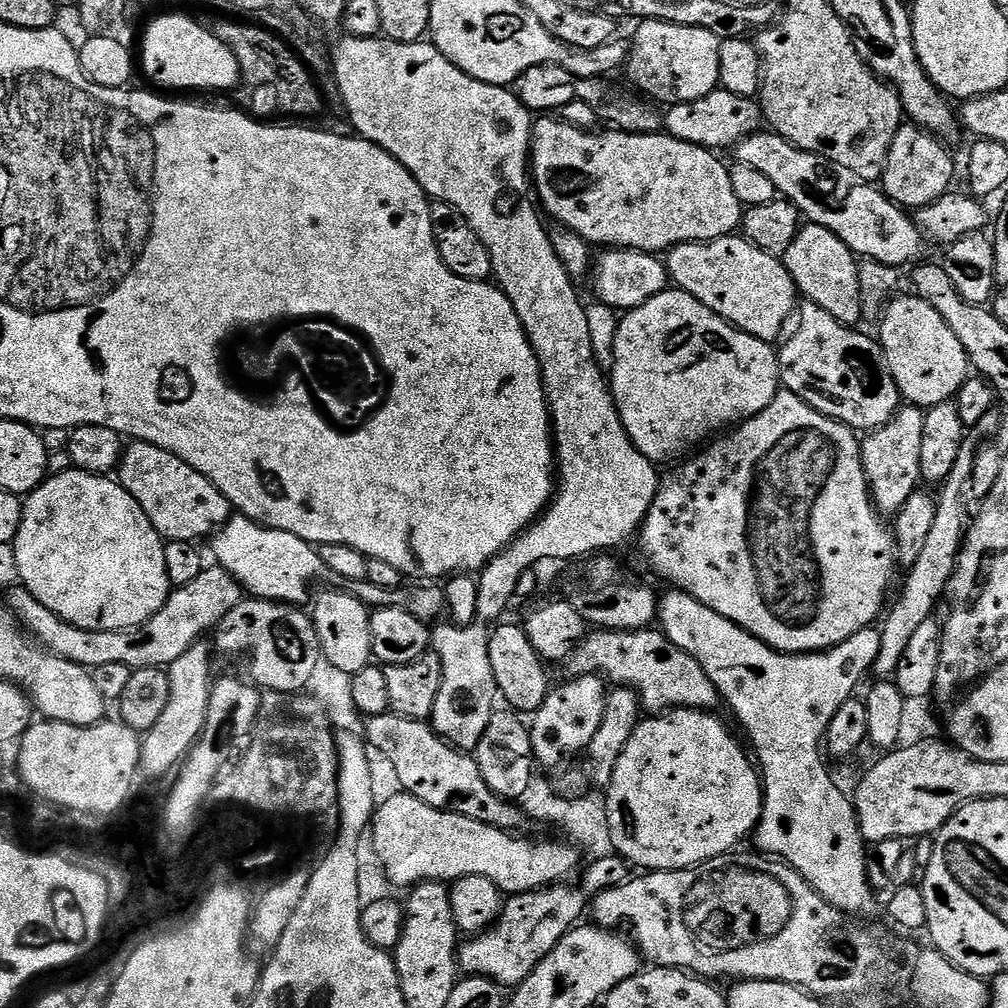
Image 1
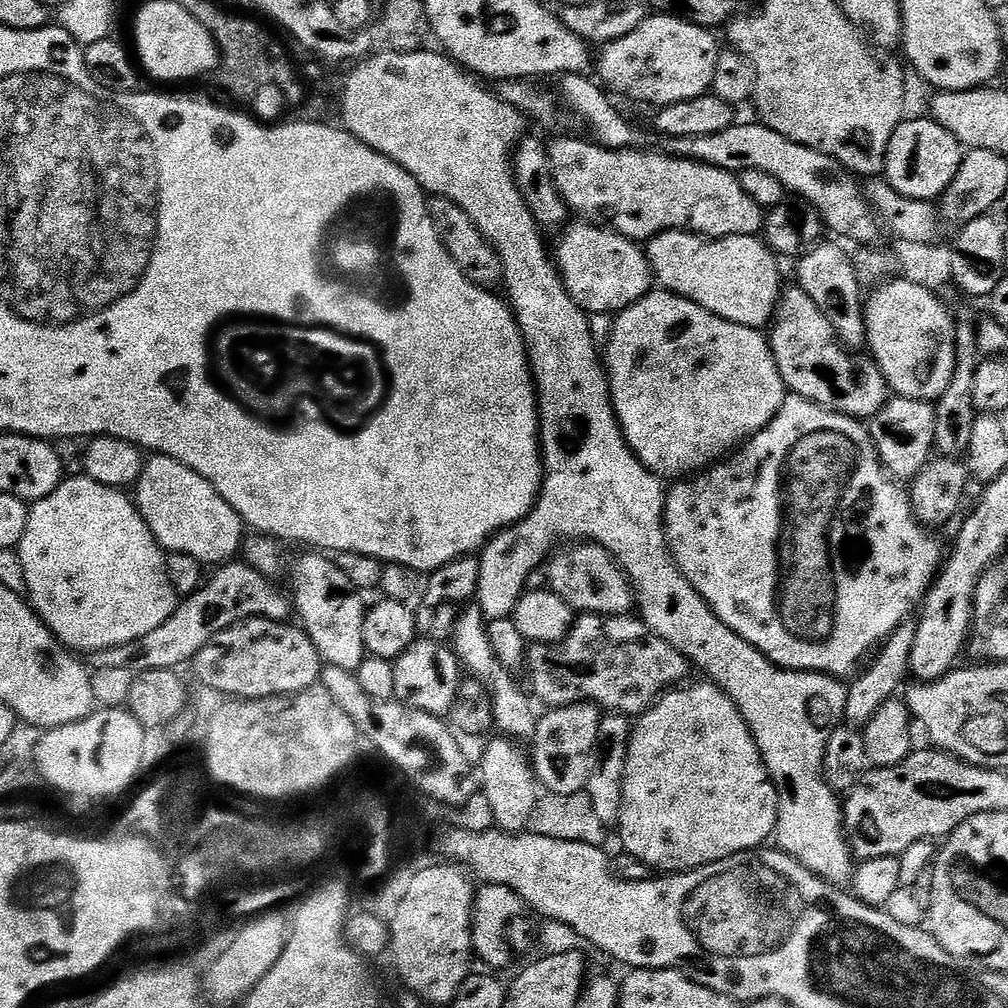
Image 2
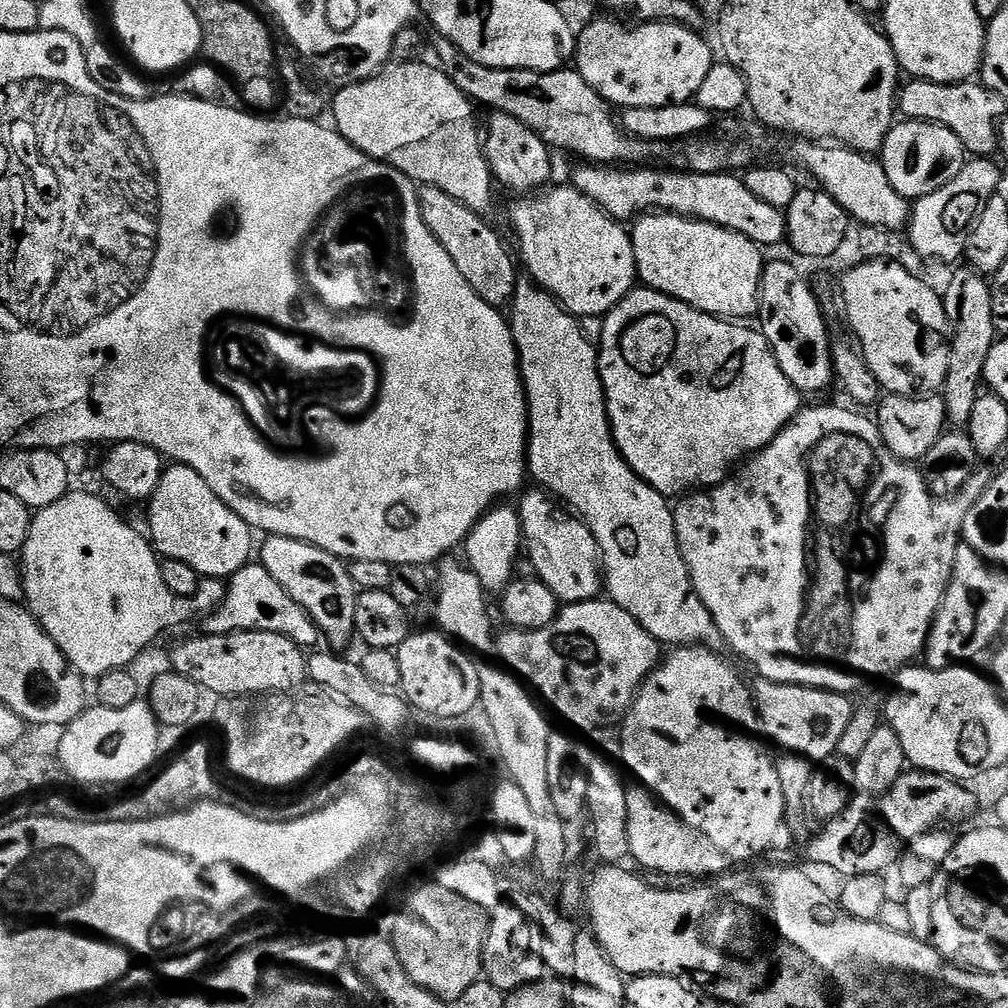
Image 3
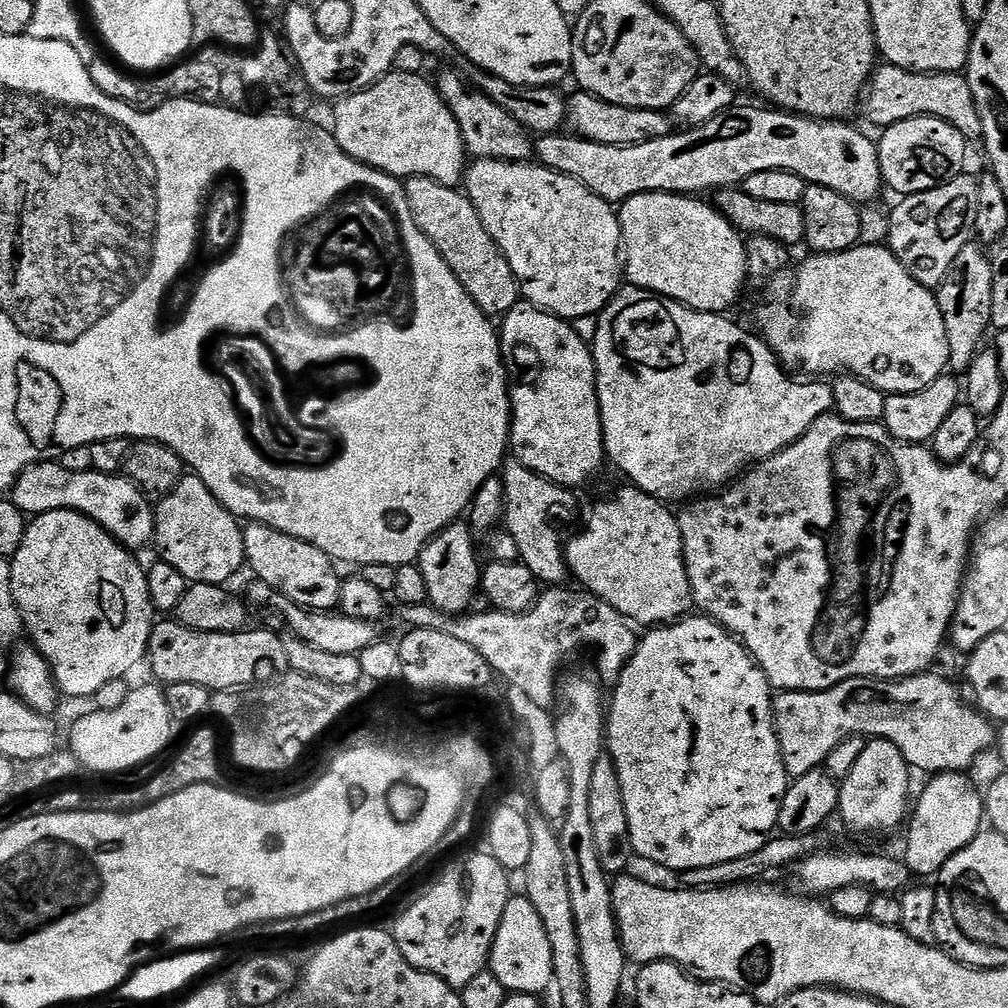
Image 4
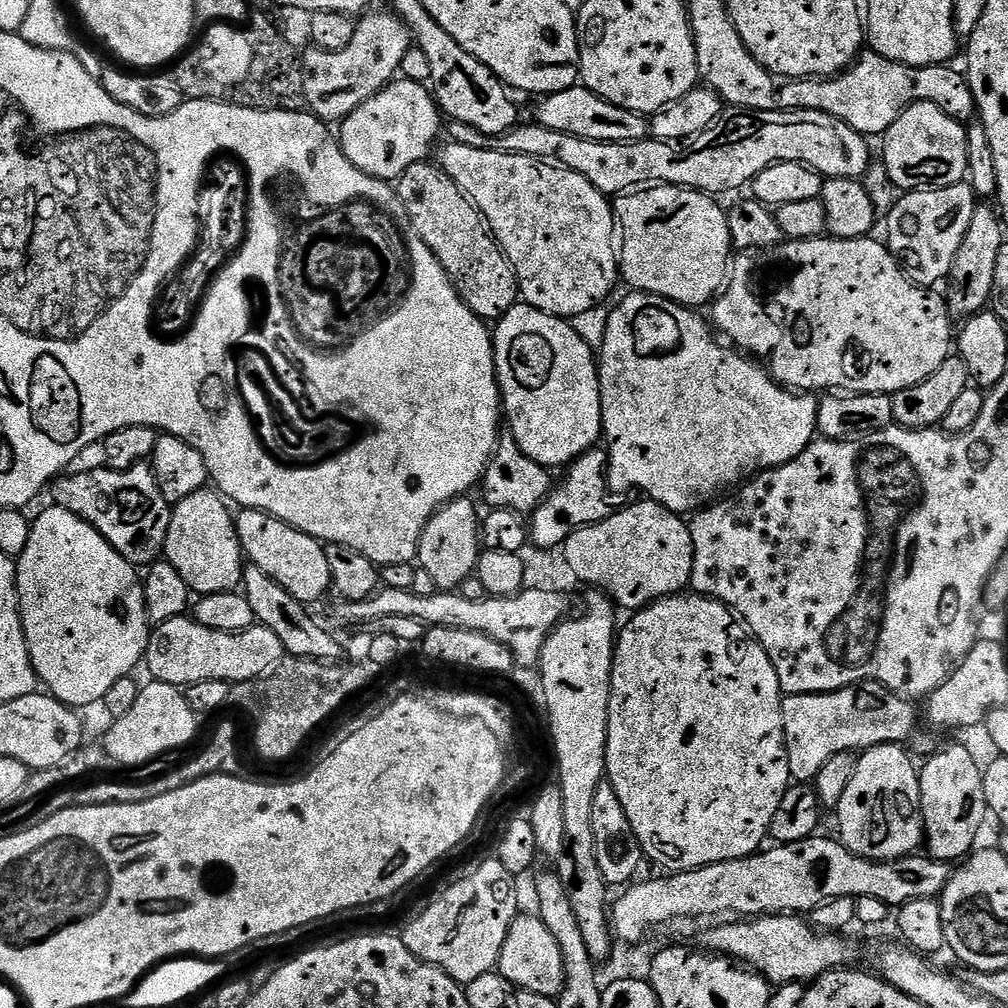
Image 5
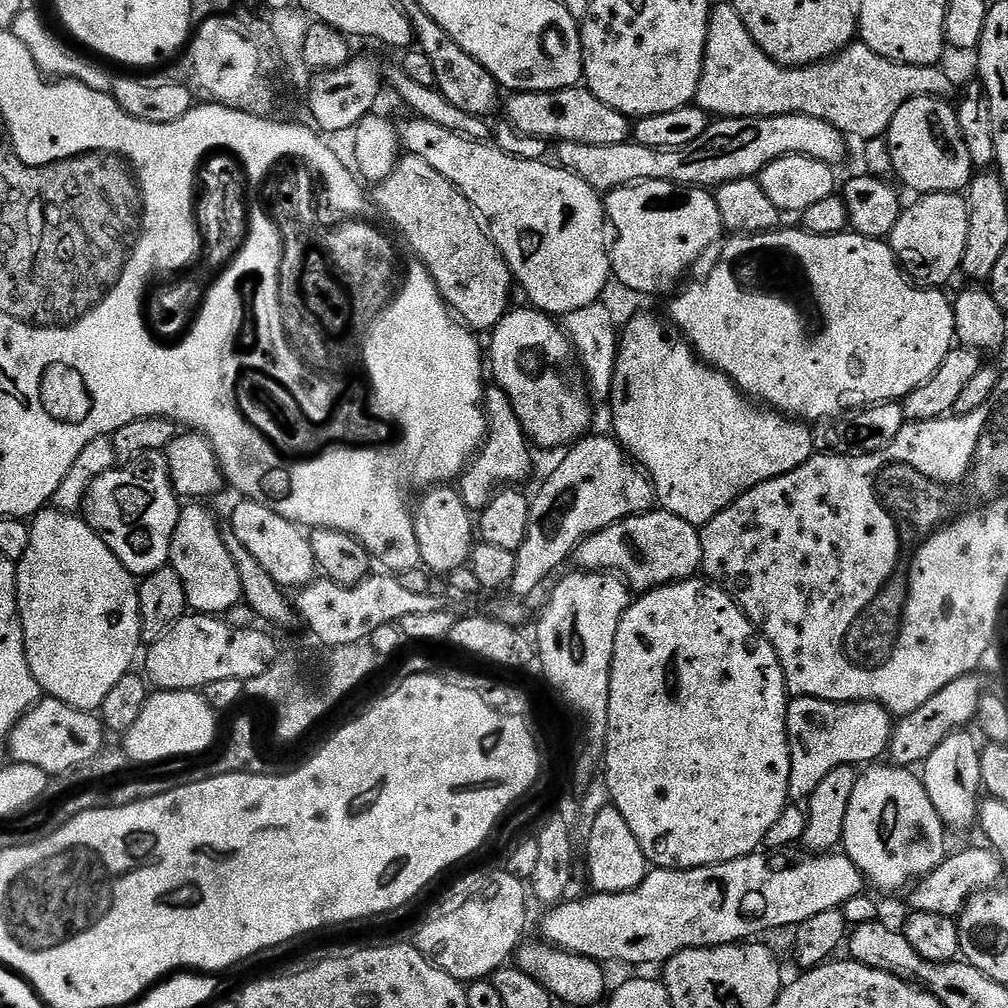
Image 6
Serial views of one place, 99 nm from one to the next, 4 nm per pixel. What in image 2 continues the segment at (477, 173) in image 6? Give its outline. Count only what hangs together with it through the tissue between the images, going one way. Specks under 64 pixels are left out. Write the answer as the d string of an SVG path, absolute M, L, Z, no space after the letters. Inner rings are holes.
M596 222L580 223L584 224L569 223L555 237L555 240L557 240L556 248L554 244L554 259L570 298L574 298L574 302L583 312L589 314L594 312L619 314L625 312L631 304L638 303L643 296L647 296L649 292L653 291L654 277L652 268L648 264L648 254L637 241L626 238L621 232L617 232L611 227L599 228L596 225L599 223Z

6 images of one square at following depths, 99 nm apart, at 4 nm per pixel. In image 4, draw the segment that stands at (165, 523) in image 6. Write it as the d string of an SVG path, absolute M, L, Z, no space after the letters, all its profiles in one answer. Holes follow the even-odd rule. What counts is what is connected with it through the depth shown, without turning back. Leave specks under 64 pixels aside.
M55 459L45 460L30 466L20 475L10 493L10 499L32 518L54 510L80 512L101 524L119 544L129 550L144 548L147 544L149 547L156 534L156 510L153 501L124 474L66 470L66 466L62 466Z

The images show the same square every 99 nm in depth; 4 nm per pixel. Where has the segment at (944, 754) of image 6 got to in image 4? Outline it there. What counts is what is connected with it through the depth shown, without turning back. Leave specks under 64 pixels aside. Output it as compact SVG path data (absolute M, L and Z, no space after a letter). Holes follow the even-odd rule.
M942 772L929 780L932 781L921 790L920 797L915 797L906 824L908 841L902 859L909 873L935 877L958 850L980 835L986 820L986 800L975 780L964 772Z

